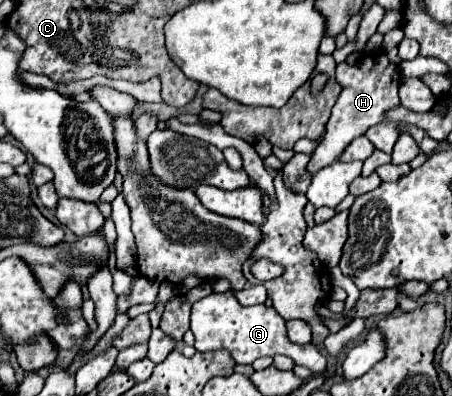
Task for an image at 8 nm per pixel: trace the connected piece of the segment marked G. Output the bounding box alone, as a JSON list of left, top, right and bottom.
[190,292,326,372]

